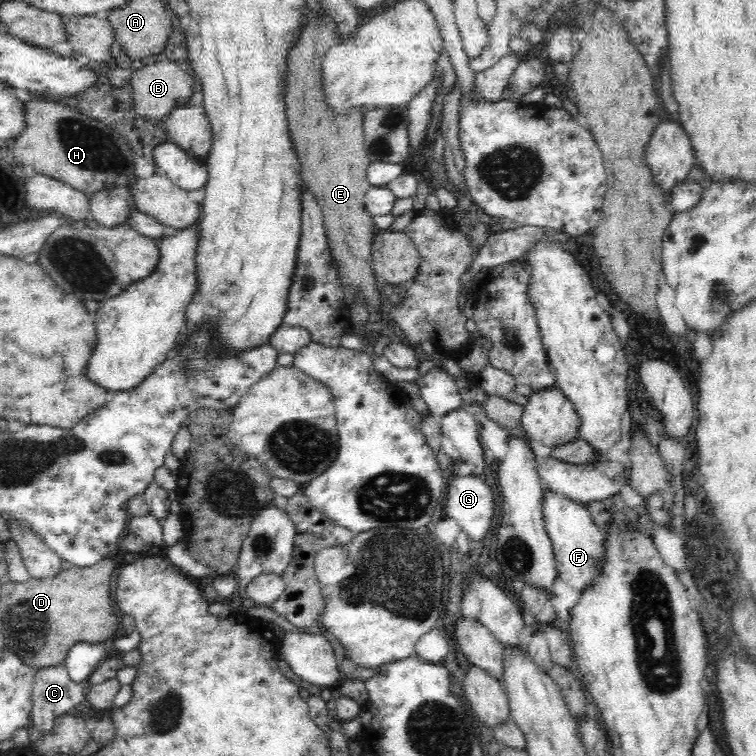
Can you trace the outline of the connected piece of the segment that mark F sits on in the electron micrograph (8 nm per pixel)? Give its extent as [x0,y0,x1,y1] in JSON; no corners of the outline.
[542,488,604,593]

